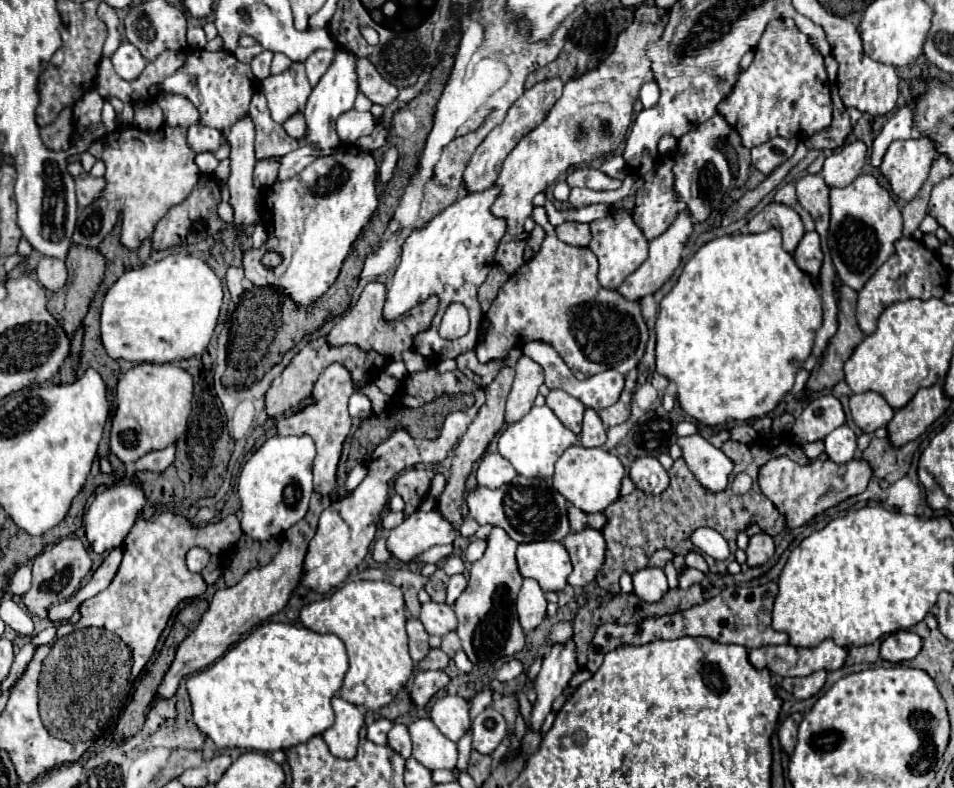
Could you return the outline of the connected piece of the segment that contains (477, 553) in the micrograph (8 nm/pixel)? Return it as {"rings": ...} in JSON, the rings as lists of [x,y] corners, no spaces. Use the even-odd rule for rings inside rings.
{"rings":[[[474,539],[474,541],[468,545],[468,549],[466,549],[466,559],[468,559],[470,563],[474,563],[474,561],[478,561],[478,559],[484,555],[484,551],[486,551],[486,541]]]}

